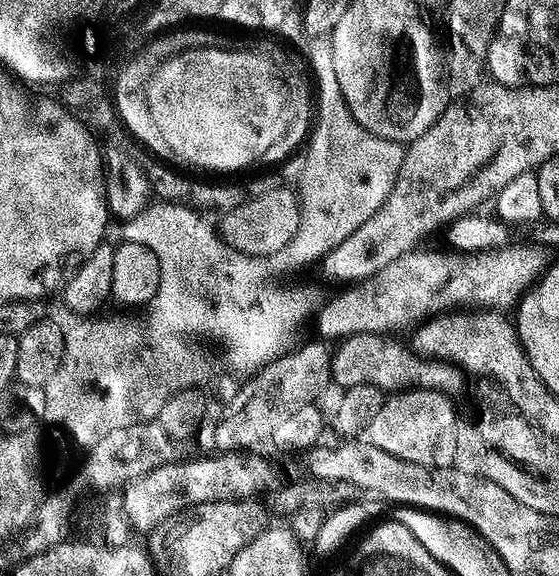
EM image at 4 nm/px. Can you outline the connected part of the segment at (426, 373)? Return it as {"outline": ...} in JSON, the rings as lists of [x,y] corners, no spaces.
{"outline":[[[385,333],[354,334],[351,338],[341,339],[338,347],[333,347],[330,356],[330,377],[333,385],[338,388],[372,384],[383,392],[401,392],[415,388],[440,390],[443,394],[453,395],[454,386],[464,379],[463,373],[452,364],[437,360],[423,360],[398,343]]]}

